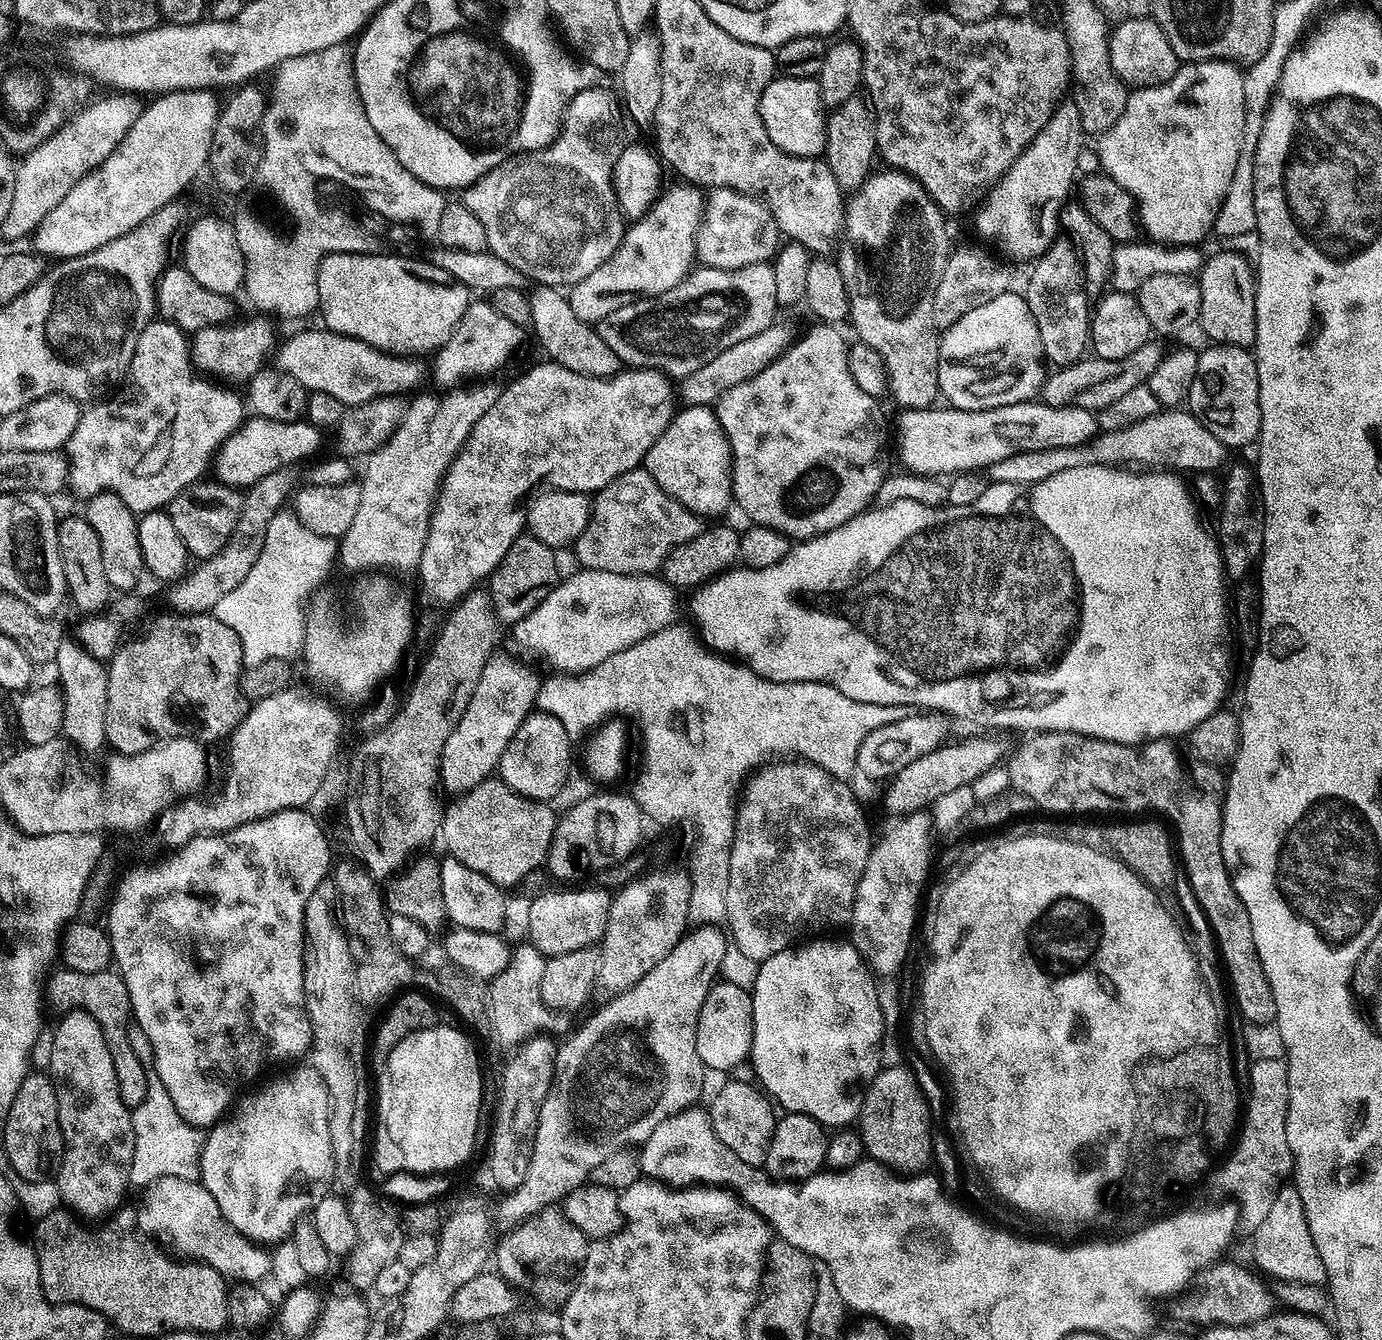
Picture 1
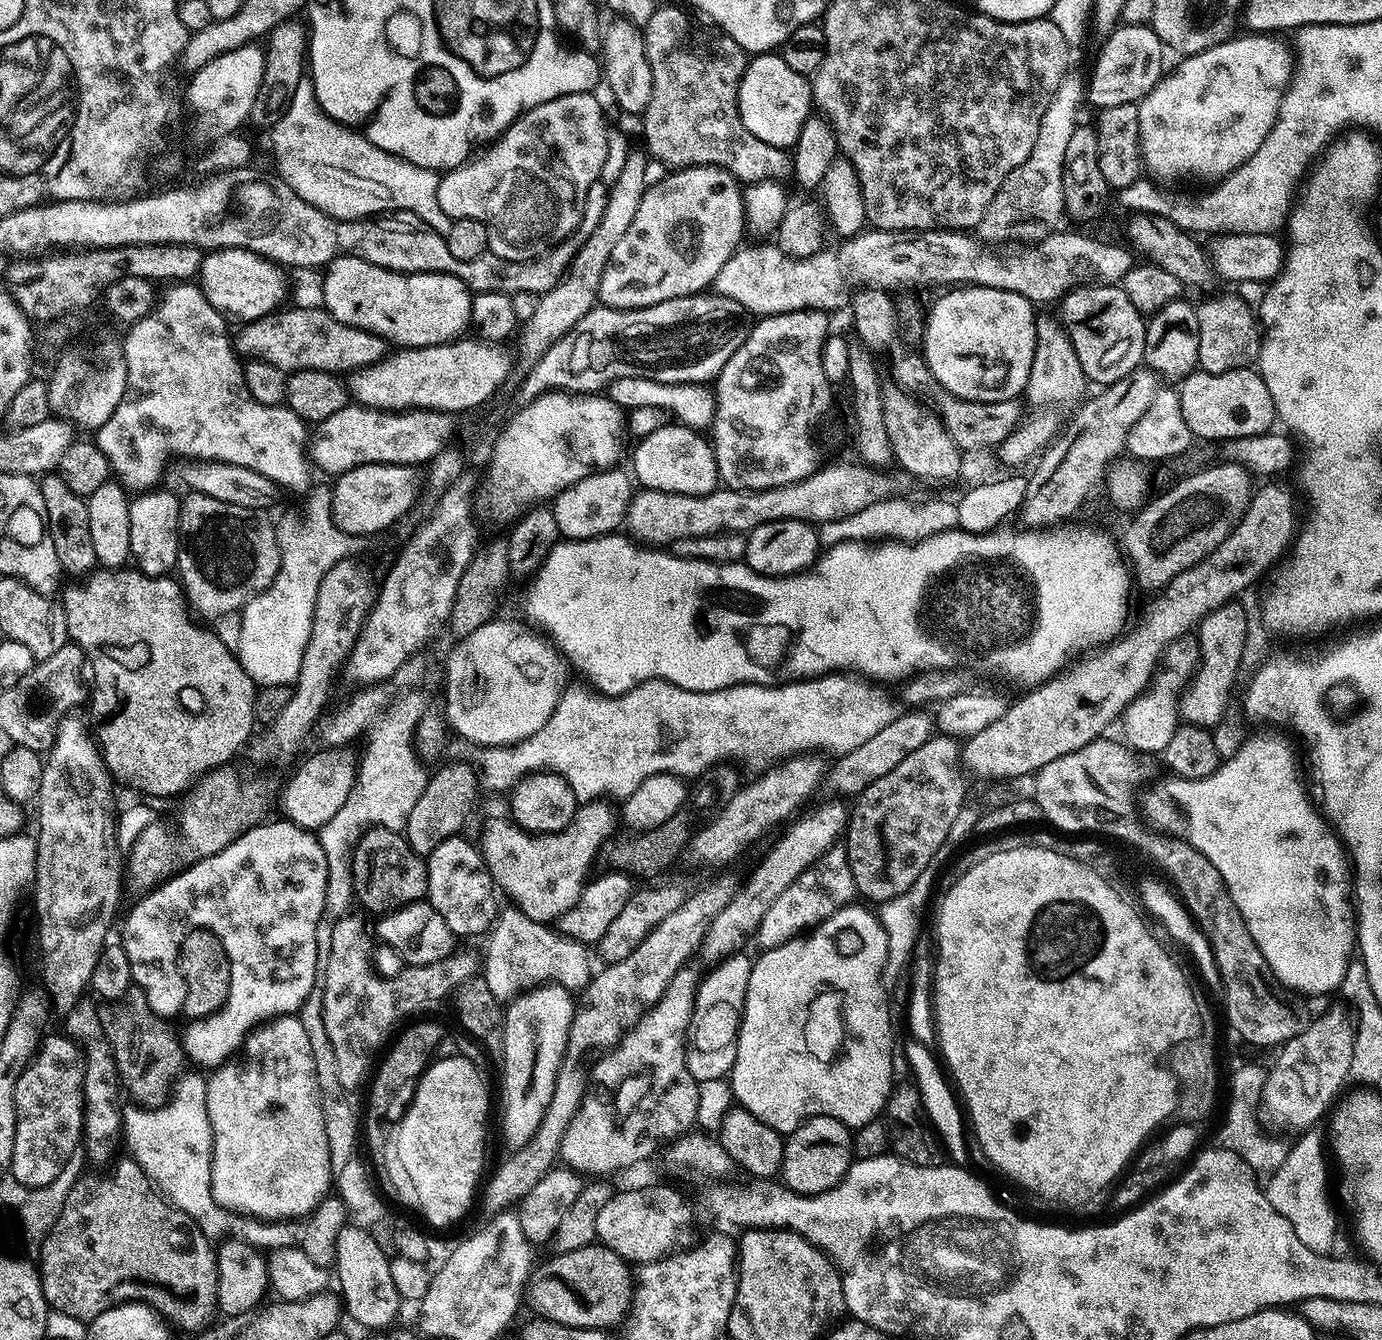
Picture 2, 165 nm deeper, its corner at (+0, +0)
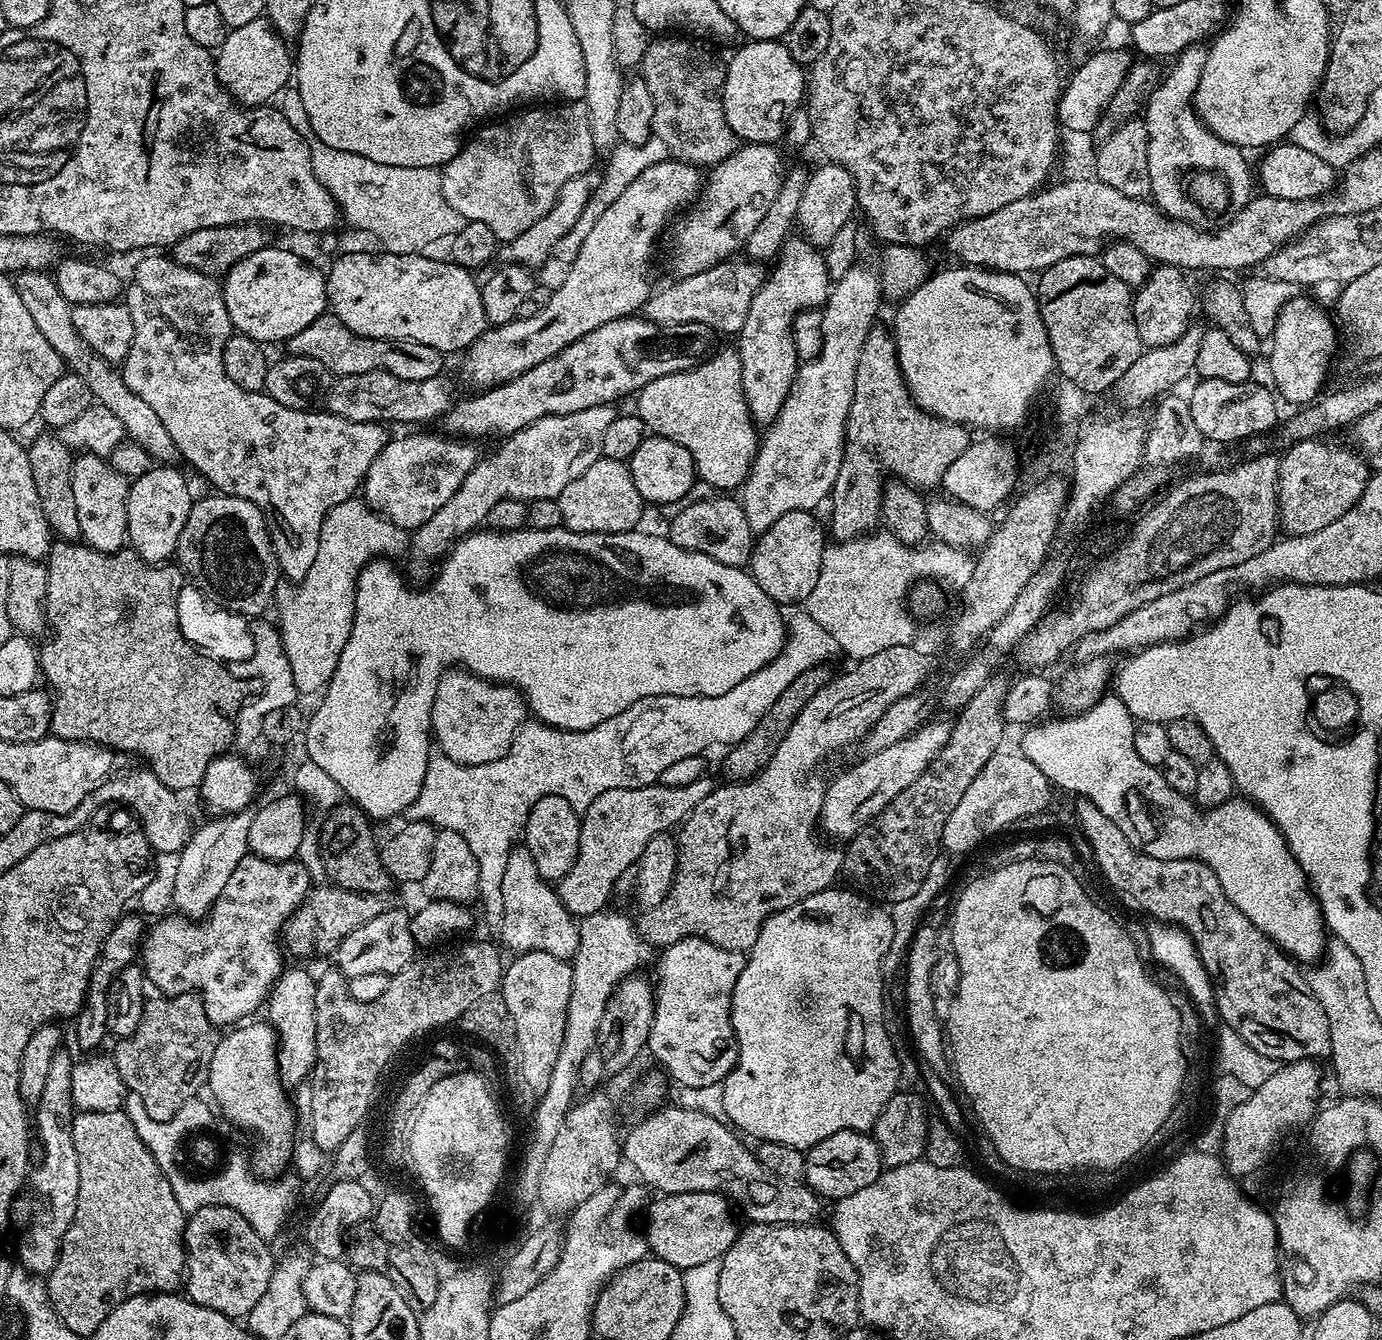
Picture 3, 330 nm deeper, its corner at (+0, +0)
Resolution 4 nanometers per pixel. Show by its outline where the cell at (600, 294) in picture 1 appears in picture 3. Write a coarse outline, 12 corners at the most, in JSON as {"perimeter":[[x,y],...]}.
{"perimeter":[[770,144],[711,169],[700,209],[670,228],[677,277],[745,247],[783,184]]}

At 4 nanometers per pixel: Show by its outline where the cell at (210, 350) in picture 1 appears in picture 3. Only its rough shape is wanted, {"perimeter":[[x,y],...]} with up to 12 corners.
{"perimeter":[[334,315],[286,342],[333,377],[389,372],[422,382],[445,353],[413,340],[354,334]]}

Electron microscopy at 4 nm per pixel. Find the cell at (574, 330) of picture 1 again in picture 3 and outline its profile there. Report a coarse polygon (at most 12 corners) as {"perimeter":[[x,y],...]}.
{"perimeter":[[713,351],[635,393],[649,433],[686,446],[712,490],[758,447],[740,353]]}

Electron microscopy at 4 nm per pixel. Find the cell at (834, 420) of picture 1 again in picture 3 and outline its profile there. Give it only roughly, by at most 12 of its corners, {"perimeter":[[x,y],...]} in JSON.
{"perimeter":[[788,238],[738,333],[753,421],[780,413],[796,377],[792,320],[823,309],[821,249]]}

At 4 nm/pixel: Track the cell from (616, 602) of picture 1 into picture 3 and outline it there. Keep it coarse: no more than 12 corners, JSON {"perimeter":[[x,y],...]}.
{"perimeter":[[460,666],[432,707],[439,751],[485,764],[530,709],[518,688]]}

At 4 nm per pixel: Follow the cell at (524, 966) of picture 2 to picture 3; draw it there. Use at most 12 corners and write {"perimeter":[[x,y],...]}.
{"perimeter":[[513,847],[499,943],[571,961],[580,930],[538,862]]}

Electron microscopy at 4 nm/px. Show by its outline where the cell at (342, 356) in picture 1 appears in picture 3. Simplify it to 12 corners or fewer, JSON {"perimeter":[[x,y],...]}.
{"perimeter":[[695,164],[650,166],[599,215],[550,302],[463,353],[476,390],[639,313]]}

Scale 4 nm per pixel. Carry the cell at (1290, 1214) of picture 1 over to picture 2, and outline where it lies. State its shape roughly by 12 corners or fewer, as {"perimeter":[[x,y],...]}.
{"perimeter":[[1301,1133],[1264,1189],[1316,1254],[1333,1253],[1326,1142]]}

